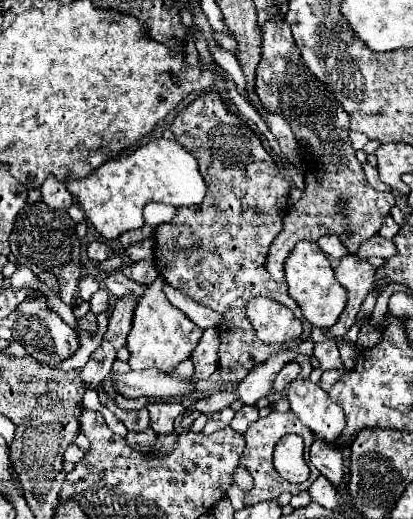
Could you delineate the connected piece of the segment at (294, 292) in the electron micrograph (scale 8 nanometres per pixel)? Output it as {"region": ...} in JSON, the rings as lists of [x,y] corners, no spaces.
{"region":[[[299,242],[289,258],[285,260],[285,282],[289,284],[289,296],[301,306],[303,318],[317,326],[317,328],[331,328],[341,310],[345,308],[345,288],[335,280],[335,272],[327,260],[327,256],[321,252],[321,248],[313,242]]]}

